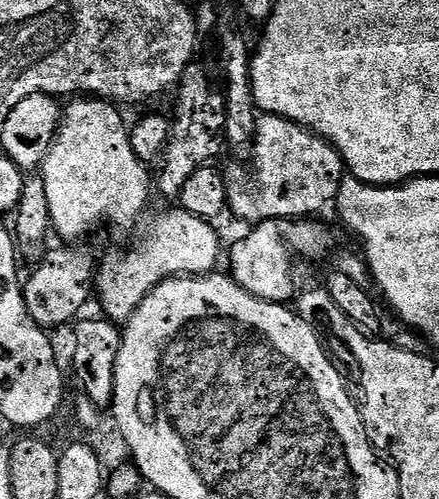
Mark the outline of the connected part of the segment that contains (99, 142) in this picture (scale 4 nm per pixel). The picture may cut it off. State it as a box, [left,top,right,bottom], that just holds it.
[40,97,152,241]

